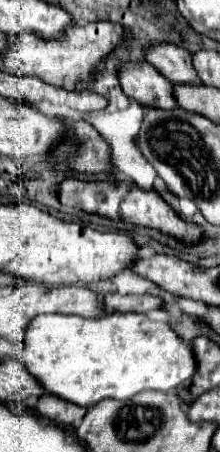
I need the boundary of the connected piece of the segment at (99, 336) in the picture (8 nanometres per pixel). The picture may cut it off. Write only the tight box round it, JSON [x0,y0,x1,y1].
[18,313,196,407]

